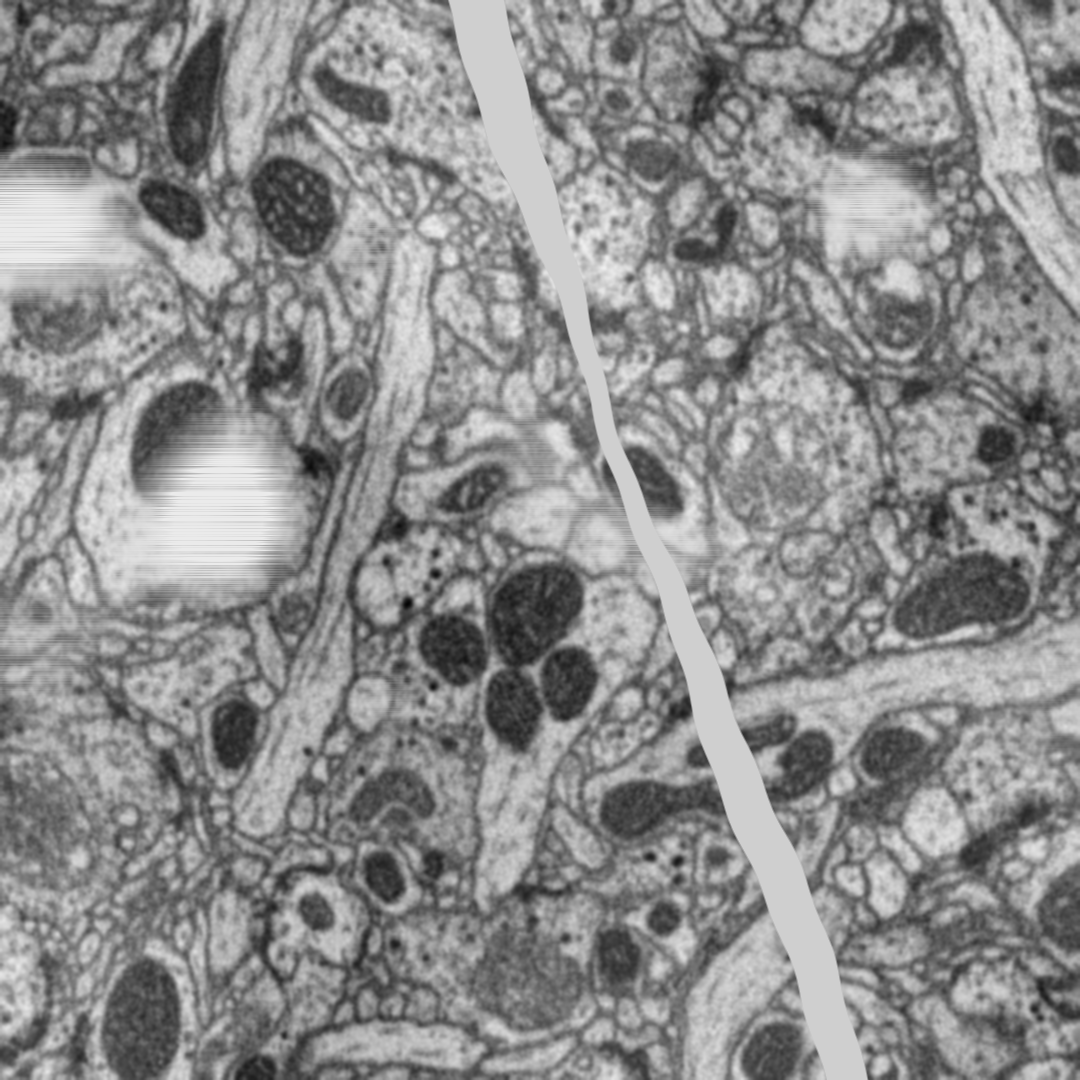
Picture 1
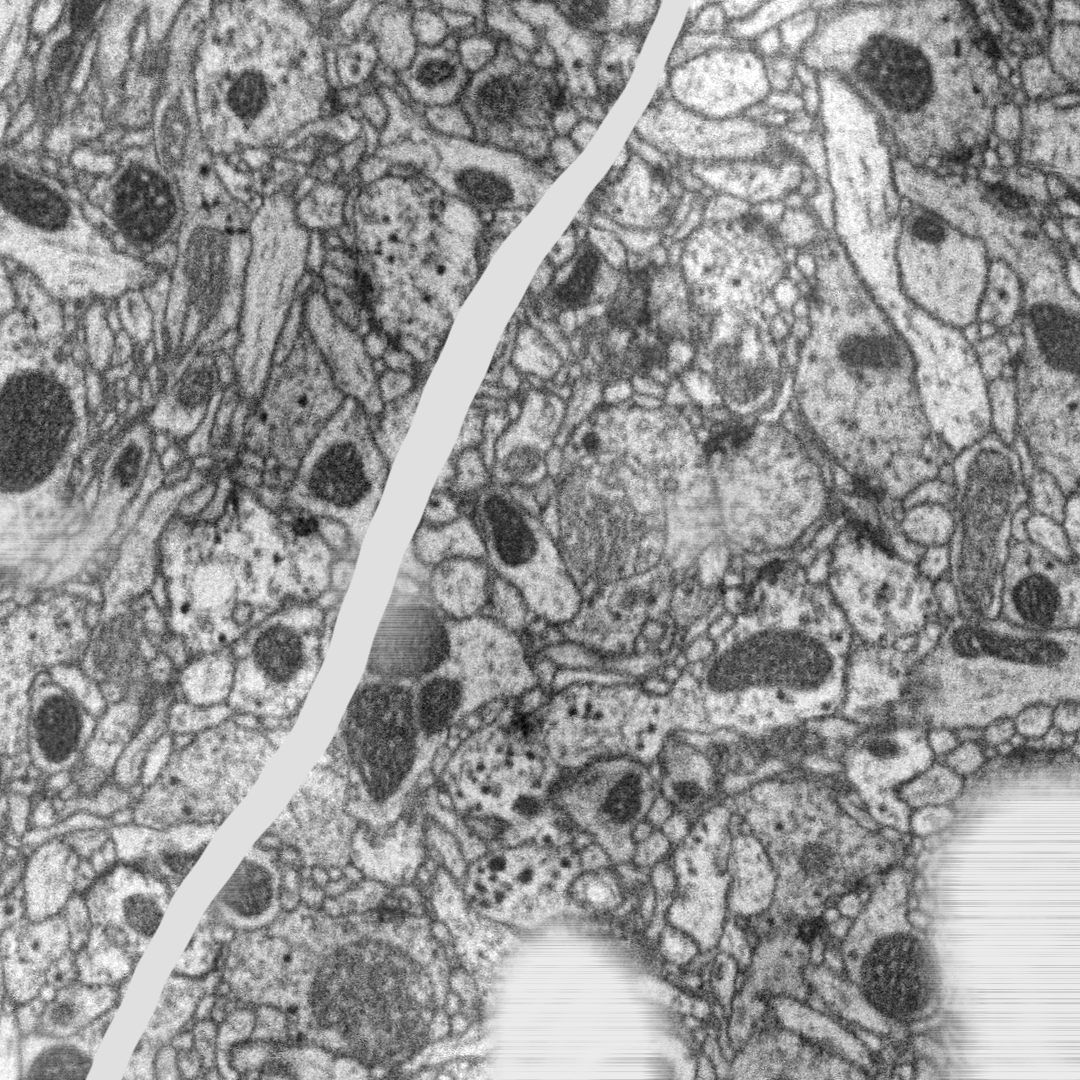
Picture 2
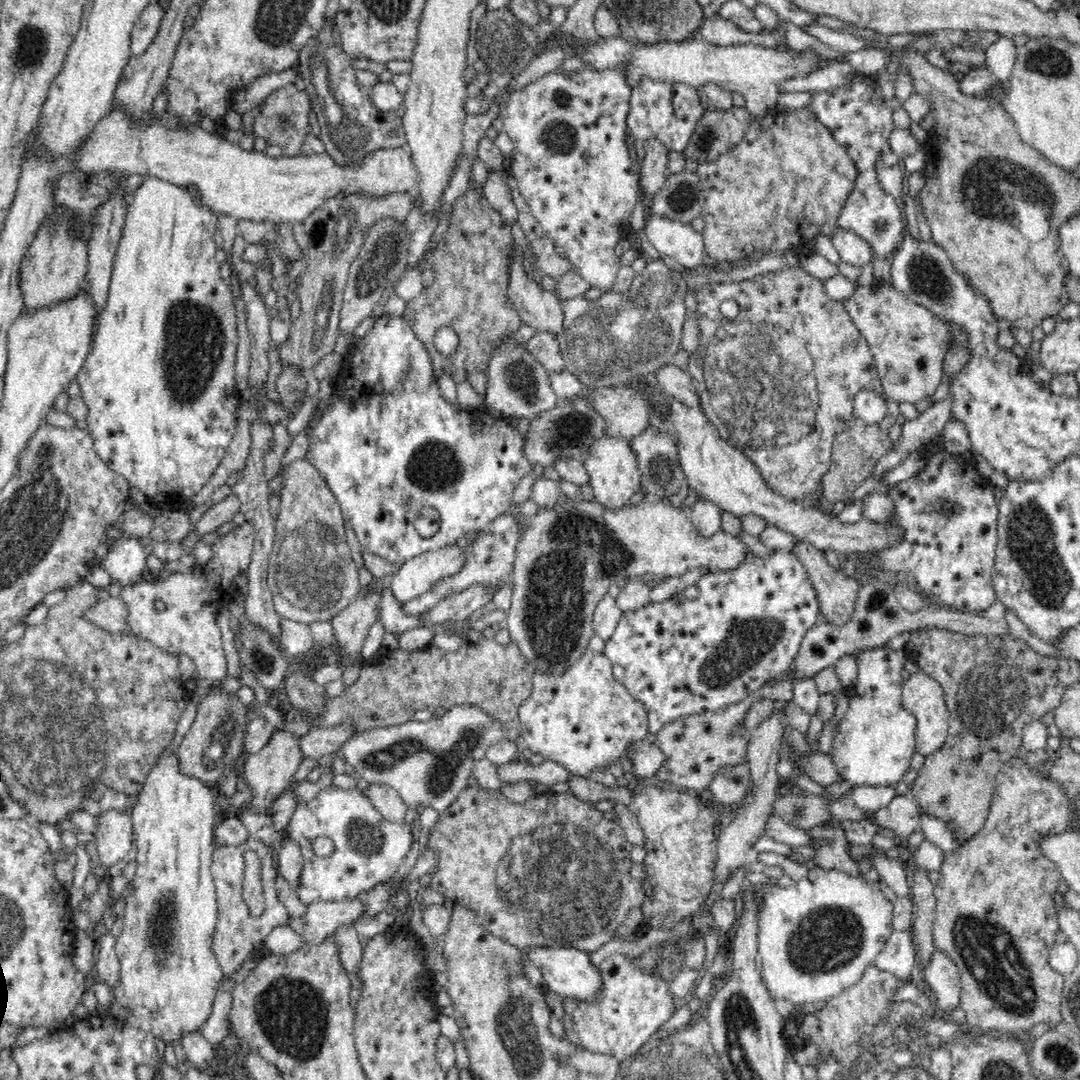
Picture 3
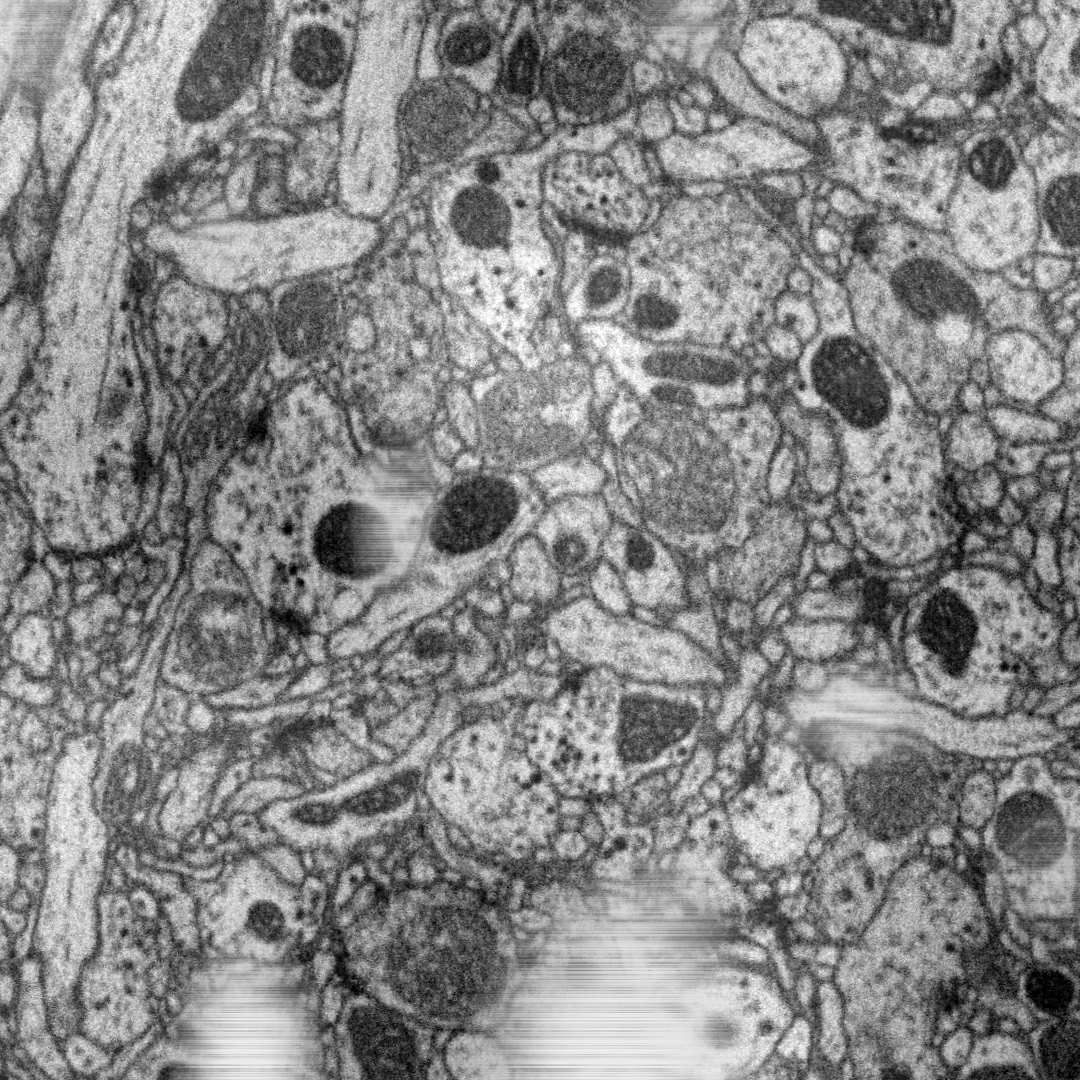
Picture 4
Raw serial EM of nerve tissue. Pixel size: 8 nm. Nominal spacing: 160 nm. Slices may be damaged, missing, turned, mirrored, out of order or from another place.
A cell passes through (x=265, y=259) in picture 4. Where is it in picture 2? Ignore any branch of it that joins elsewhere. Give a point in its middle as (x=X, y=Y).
(x=28, y=216)

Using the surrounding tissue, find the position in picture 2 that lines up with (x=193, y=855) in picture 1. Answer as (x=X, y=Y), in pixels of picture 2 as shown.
(x=7, y=845)

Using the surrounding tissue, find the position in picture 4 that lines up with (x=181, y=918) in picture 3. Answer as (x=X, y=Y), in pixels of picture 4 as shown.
(x=74, y=982)

